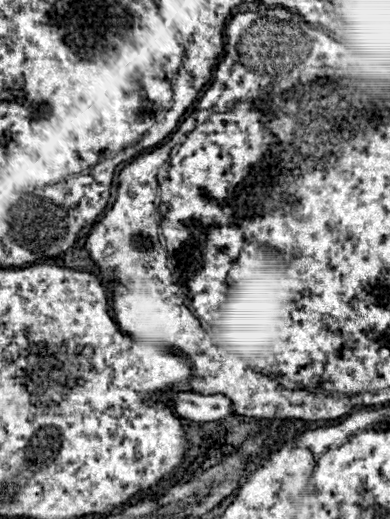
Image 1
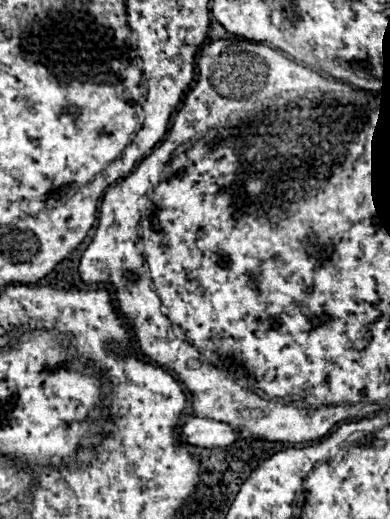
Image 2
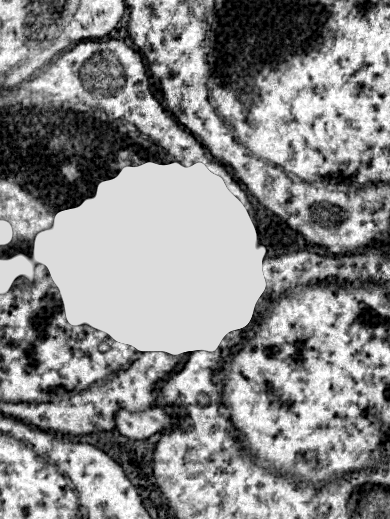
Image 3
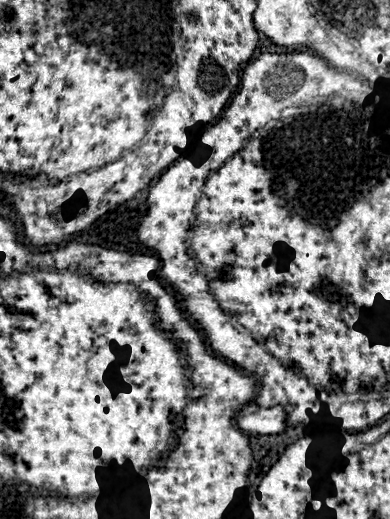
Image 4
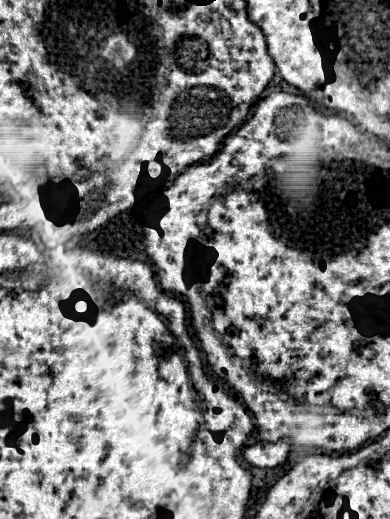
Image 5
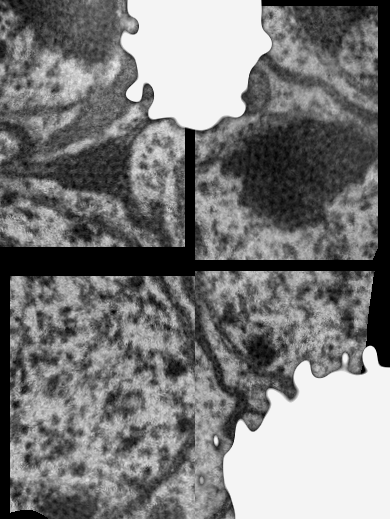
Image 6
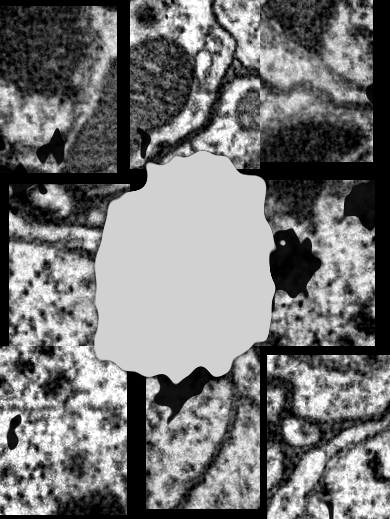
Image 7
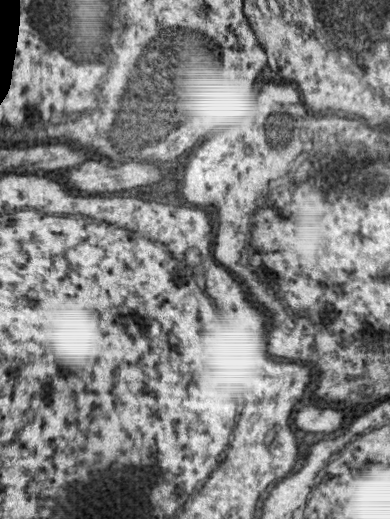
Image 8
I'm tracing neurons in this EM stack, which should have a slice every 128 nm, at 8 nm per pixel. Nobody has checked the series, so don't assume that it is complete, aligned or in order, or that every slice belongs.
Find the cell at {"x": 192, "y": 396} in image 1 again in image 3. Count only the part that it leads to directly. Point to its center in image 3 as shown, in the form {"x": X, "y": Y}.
{"x": 140, "y": 426}

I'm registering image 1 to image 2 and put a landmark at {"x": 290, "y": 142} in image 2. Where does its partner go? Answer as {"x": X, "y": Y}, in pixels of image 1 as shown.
{"x": 316, "y": 122}

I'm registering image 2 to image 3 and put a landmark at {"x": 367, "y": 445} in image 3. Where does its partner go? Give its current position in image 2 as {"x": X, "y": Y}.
{"x": 1, "y": 469}

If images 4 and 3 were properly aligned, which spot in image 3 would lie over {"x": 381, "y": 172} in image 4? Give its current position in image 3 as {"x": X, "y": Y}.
{"x": 6, "y": 176}

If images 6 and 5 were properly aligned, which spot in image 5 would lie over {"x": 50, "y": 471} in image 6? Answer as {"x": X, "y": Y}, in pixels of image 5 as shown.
{"x": 81, "y": 507}

